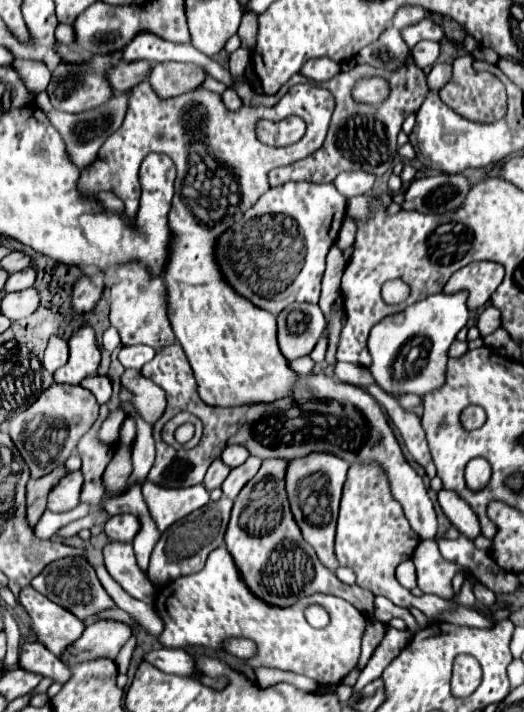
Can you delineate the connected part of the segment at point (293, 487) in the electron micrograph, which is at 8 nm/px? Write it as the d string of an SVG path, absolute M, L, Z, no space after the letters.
M311 452L311 456L301 456L301 458L289 460L287 464L285 490L289 496L291 512L295 516L297 526L301 528L305 542L313 546L319 560L329 570L339 568L333 542L335 542L335 520L339 512L339 498L341 498L341 488L343 488L347 470L349 470L349 464L337 456L331 456L329 452Z

